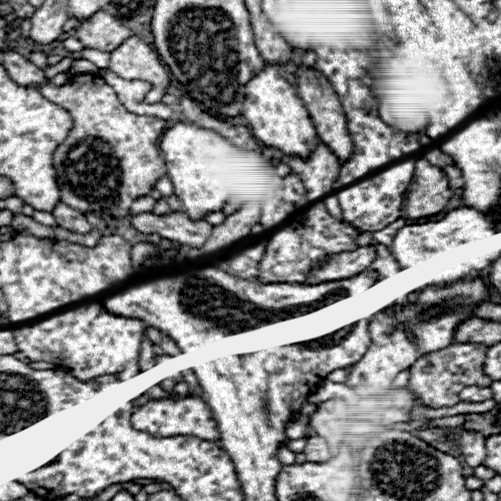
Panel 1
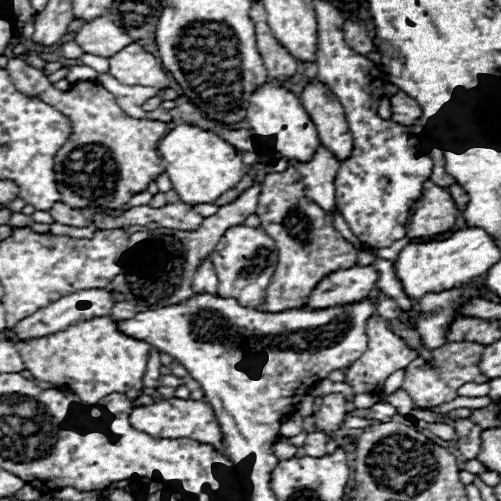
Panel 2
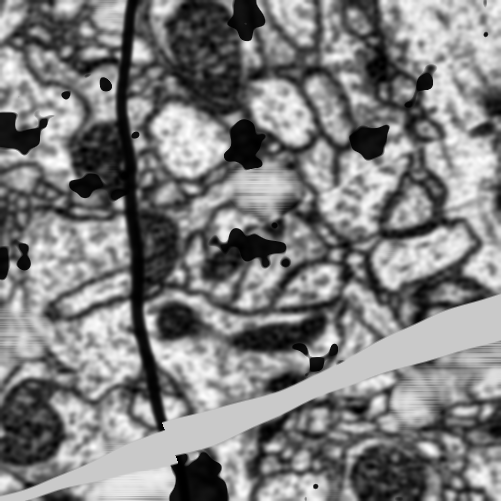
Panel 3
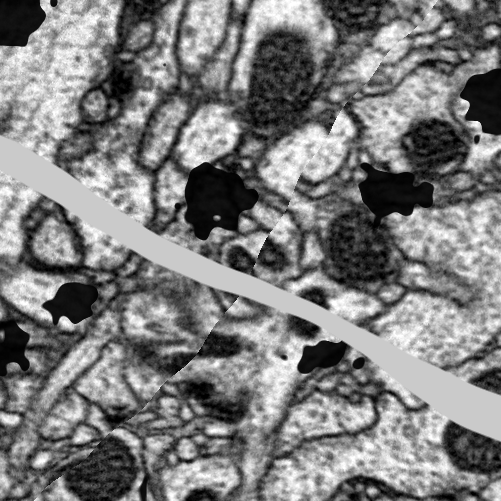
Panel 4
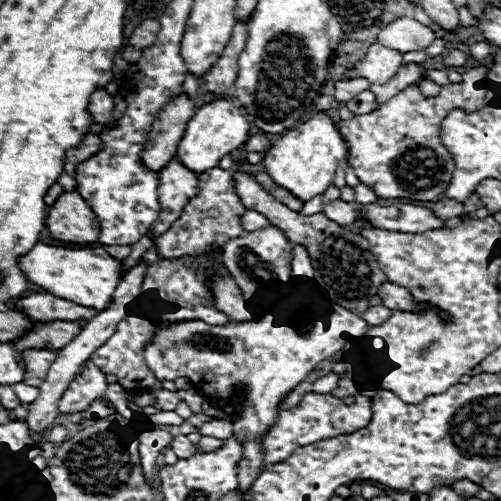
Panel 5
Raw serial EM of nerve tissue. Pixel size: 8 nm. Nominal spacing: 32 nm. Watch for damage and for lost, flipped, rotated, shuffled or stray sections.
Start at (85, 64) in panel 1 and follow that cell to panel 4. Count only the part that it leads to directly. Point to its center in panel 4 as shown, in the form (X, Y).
(441, 55)

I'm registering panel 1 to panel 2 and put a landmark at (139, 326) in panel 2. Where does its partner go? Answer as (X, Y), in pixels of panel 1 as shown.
(129, 300)

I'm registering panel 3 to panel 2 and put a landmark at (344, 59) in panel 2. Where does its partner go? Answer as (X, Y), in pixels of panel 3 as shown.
(345, 44)

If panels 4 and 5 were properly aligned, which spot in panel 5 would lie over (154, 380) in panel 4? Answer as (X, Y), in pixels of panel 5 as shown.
(170, 354)

